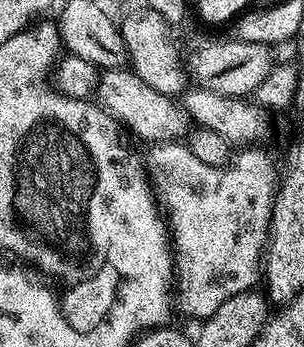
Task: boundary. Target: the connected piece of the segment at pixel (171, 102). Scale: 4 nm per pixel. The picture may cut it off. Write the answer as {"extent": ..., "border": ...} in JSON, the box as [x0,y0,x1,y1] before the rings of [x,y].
{"extent":[95,67,187,142],"border":[[[128,67],[104,69],[95,87],[95,100],[117,121],[118,125],[126,129],[129,127],[141,140],[173,142],[186,135],[187,116],[174,97],[159,94],[159,90],[151,90],[151,86],[144,84]]]}

